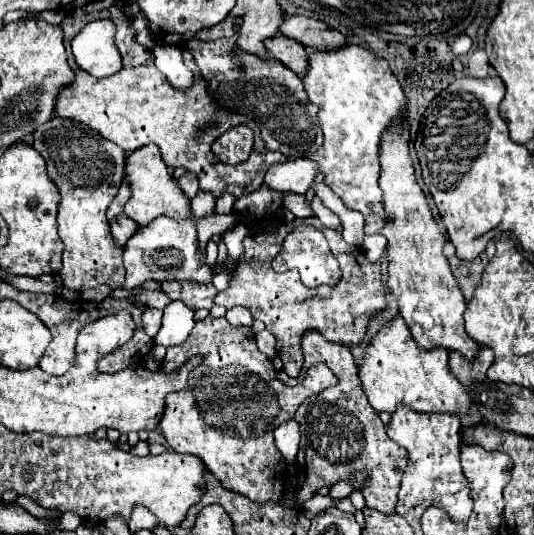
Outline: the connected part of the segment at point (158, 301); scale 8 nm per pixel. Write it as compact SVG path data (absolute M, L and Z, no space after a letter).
M144 290L144 292L136 292L134 296L134 302L140 304L140 306L150 306L150 308L166 308L172 300L168 298L168 294L164 294L162 290L158 292L150 292L150 290Z

